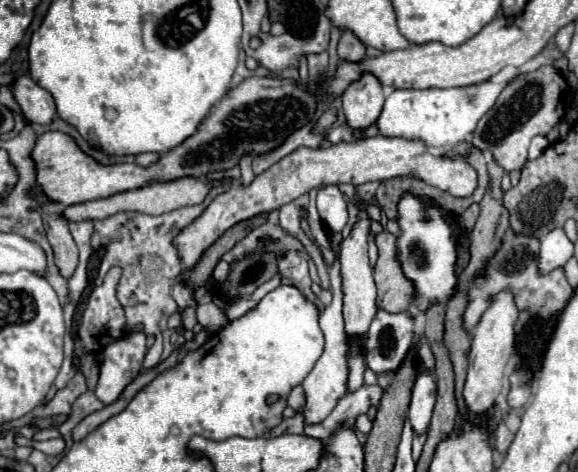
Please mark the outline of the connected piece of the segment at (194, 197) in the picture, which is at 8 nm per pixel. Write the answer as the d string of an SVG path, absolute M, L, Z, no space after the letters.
M181 178L181 180L173 180L173 182L153 182L147 184L139 190L127 190L127 192L119 192L115 196L103 198L103 200L91 200L91 202L83 202L83 204L75 204L69 206L63 214L67 216L67 220L71 222L81 222L81 220L103 220L107 216L113 216L117 212L125 212L125 210L133 210L133 212L143 212L143 214L165 214L189 204L201 204L203 198L207 196L209 188L215 186L217 182L199 182L195 178Z

